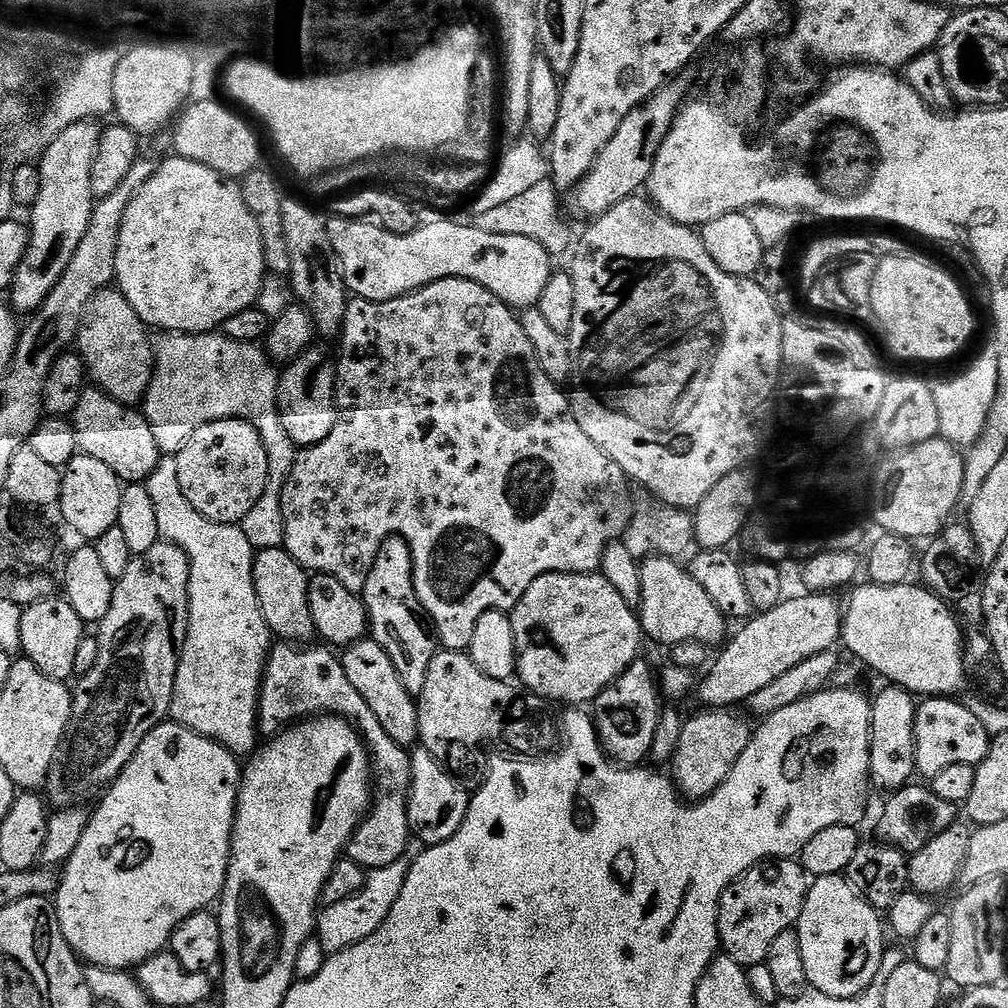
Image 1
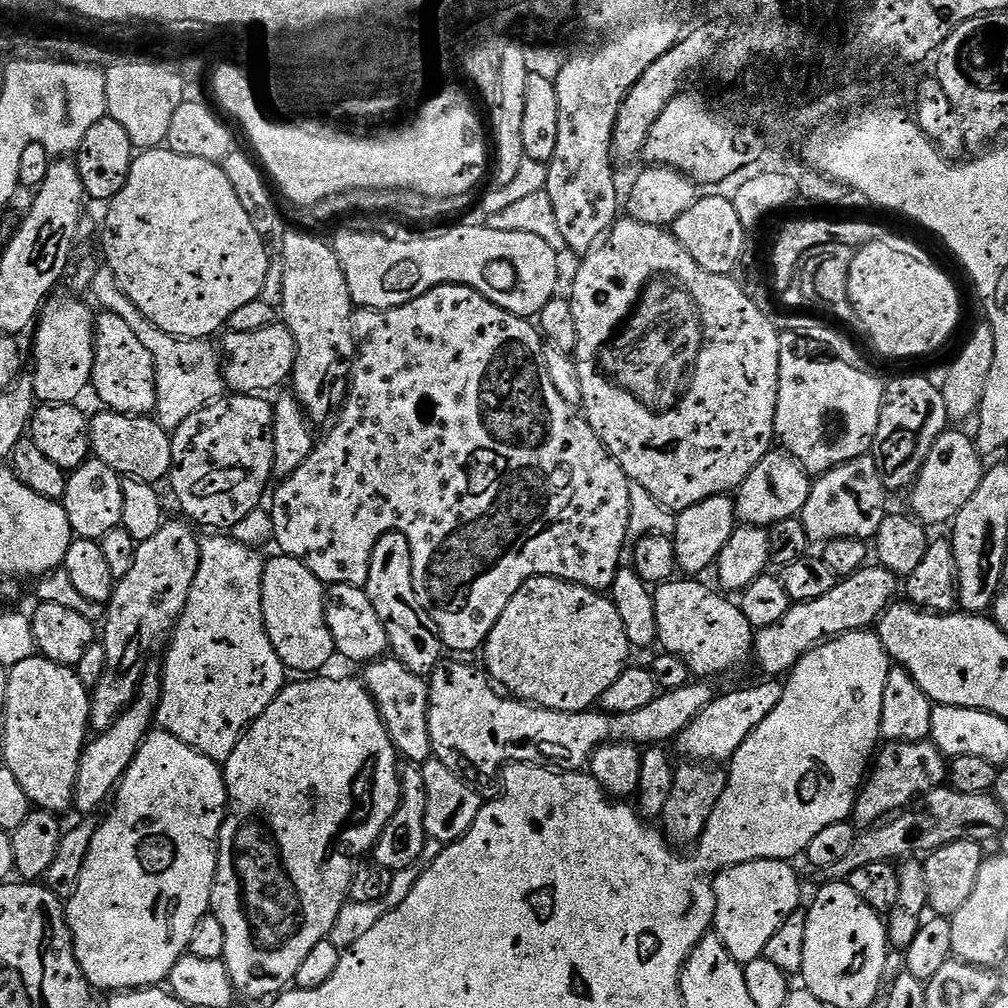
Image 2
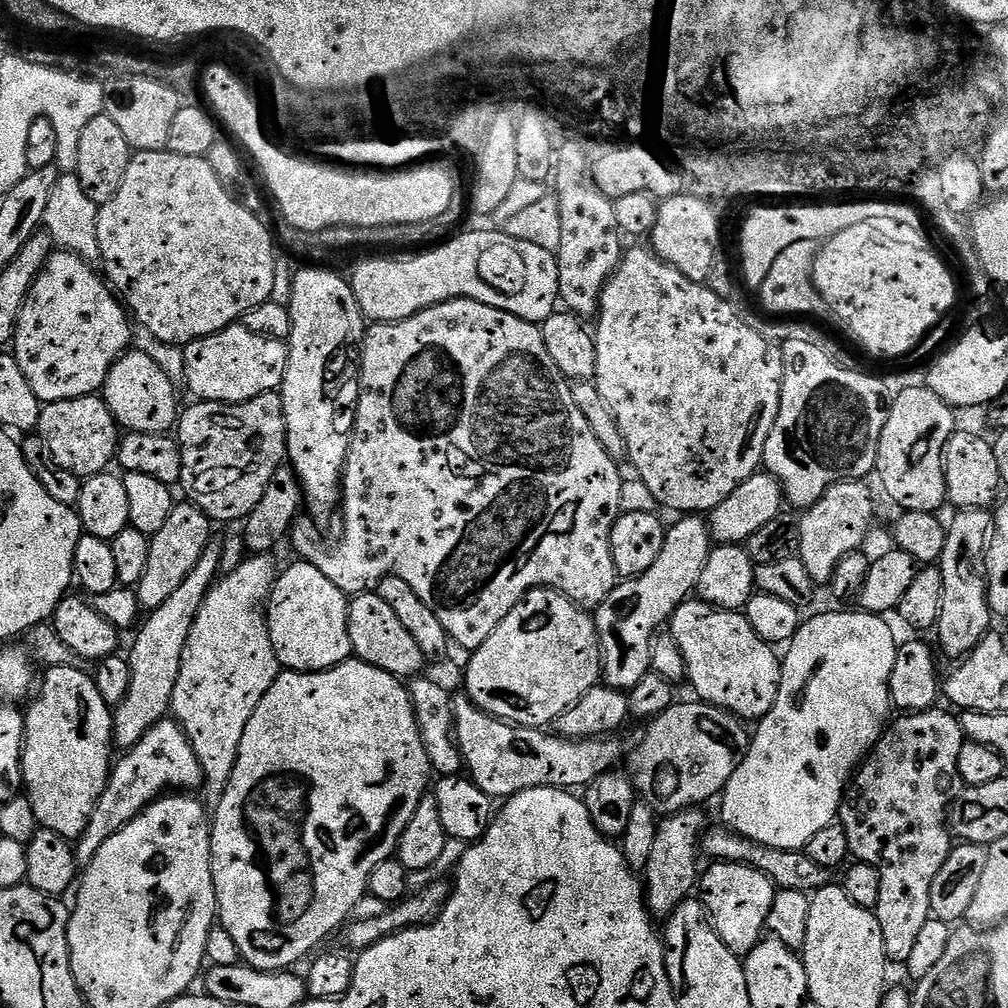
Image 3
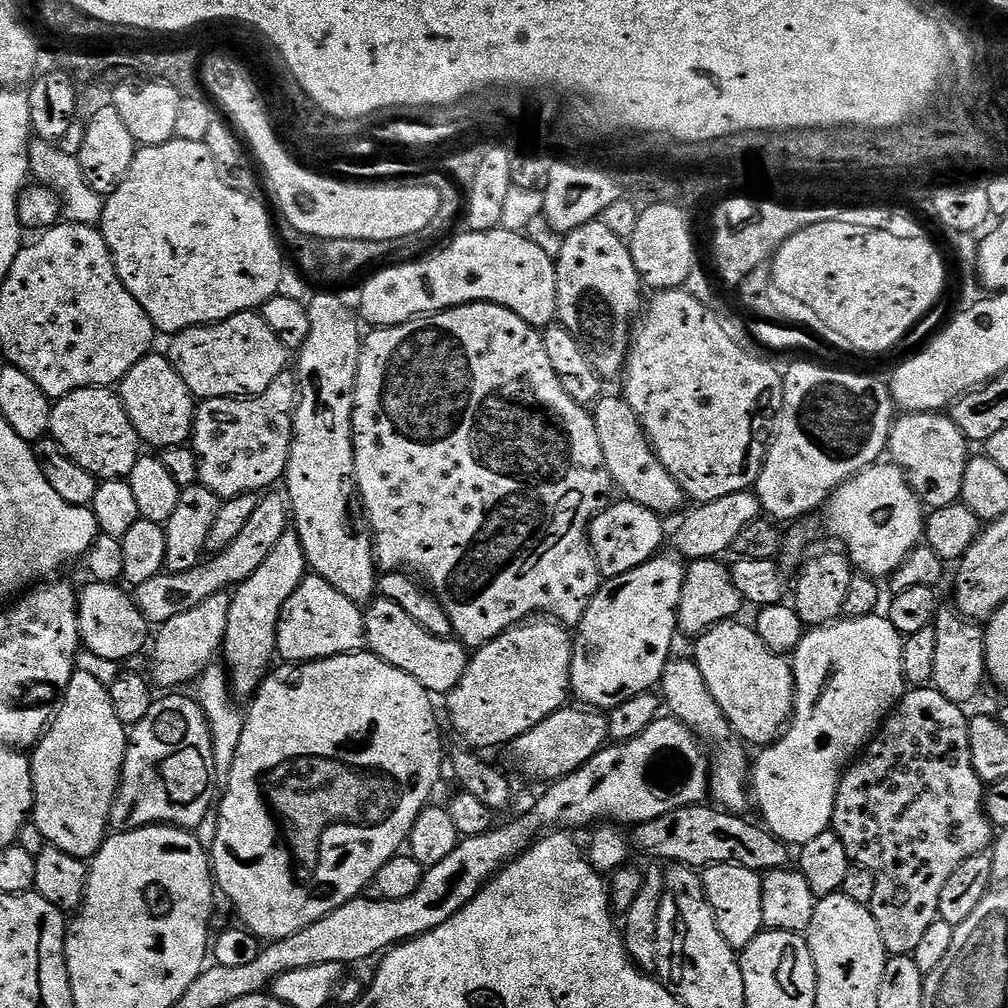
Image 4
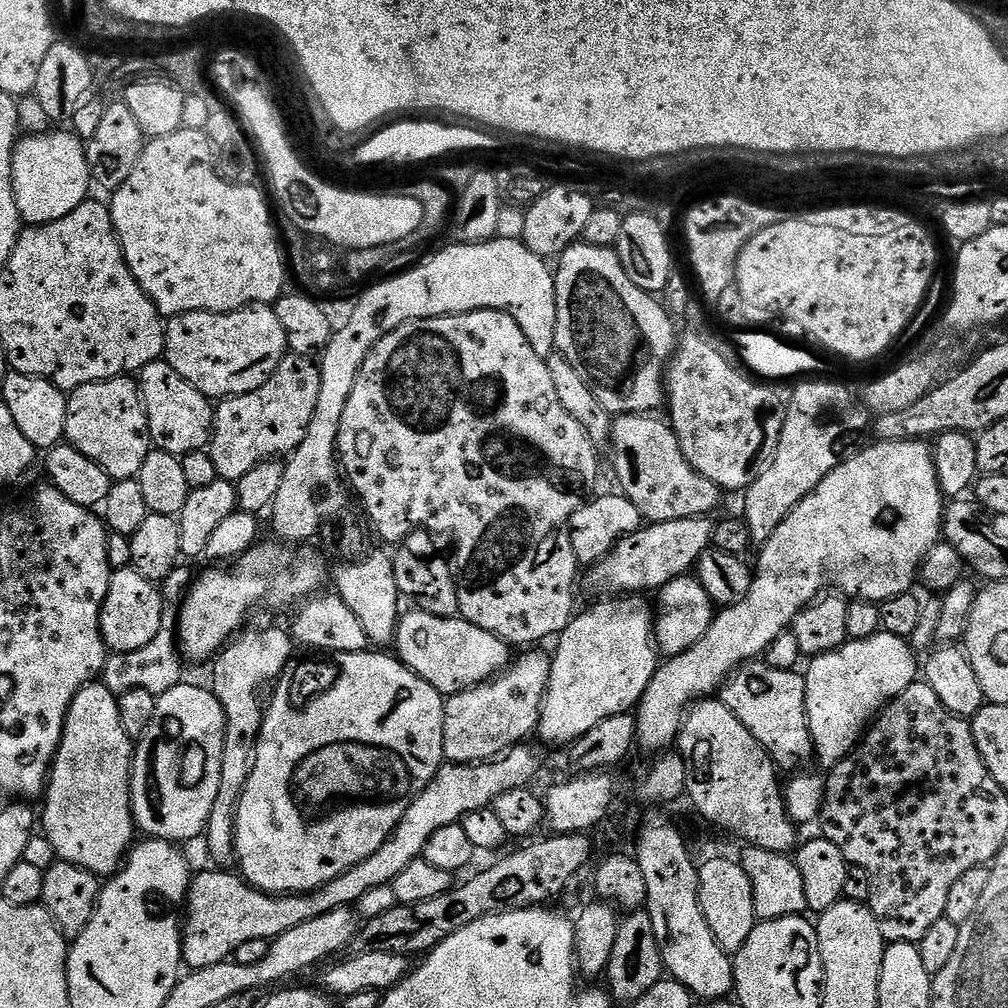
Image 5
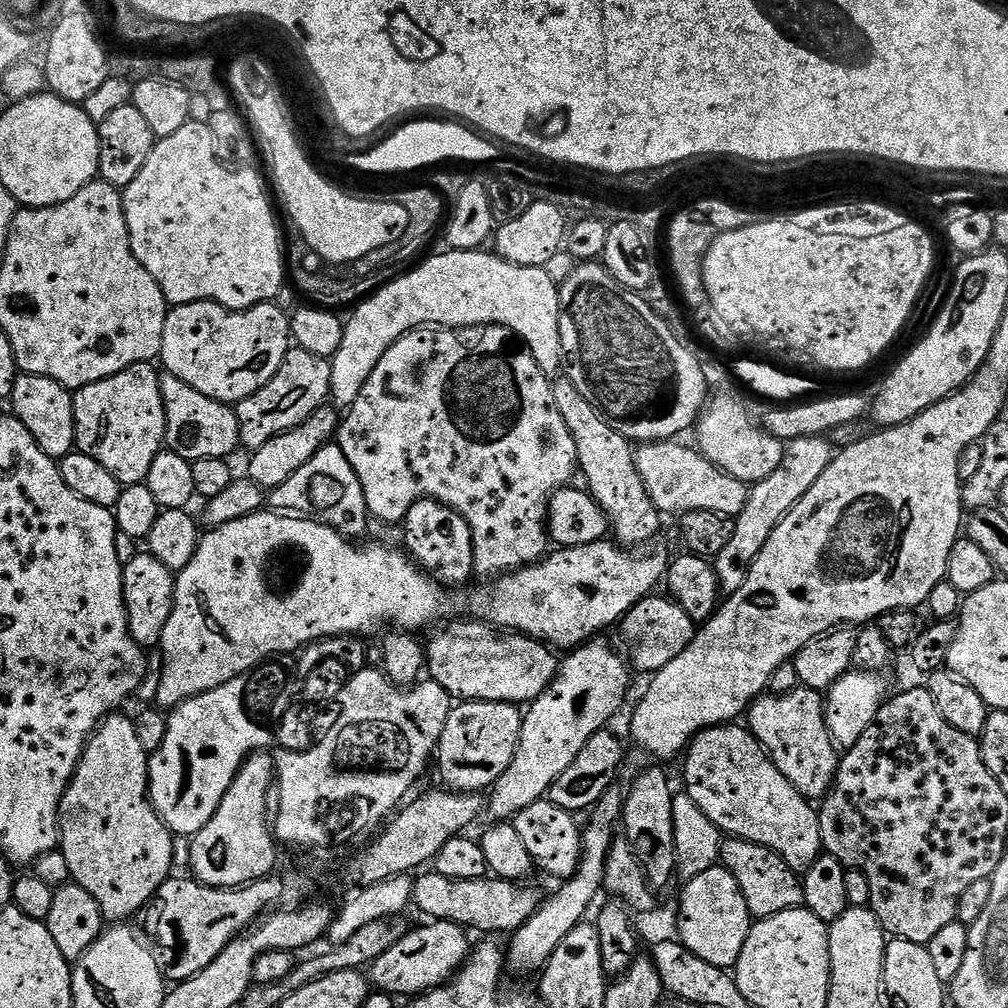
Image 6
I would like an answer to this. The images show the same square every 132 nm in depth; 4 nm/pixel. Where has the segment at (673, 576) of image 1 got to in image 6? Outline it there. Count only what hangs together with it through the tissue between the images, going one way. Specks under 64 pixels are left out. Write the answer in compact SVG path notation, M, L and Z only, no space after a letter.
M798 686L792 692L765 694L746 713L746 727L763 746L786 779L810 802L823 801L836 780L841 753L826 726L826 700L813 688Z

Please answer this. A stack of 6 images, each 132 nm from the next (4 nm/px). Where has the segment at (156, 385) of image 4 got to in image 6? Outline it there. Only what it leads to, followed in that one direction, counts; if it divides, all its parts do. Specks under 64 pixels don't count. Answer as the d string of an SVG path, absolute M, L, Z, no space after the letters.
M161 375L160 385L166 410L164 443L167 451L191 462L198 458L228 458L235 448L241 447L240 423L229 405L194 390L176 376Z

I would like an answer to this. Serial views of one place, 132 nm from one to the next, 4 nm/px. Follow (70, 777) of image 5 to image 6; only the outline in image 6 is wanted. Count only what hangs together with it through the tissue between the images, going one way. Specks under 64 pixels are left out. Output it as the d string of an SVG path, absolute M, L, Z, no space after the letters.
M113 714L92 733L84 748L72 781L60 803L60 847L66 854L72 880L98 902L105 921L128 922L135 912L153 903L160 887L170 879L172 866L172 841L174 834L162 822L148 797L148 757L142 750L138 730L124 714Z

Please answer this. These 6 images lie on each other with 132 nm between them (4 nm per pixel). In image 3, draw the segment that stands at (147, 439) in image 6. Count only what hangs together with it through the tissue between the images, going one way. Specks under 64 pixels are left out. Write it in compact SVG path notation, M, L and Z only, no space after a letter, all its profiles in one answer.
M94 395L44 404L40 409L38 434L46 446L50 446L50 454L54 454L54 462L58 462L58 466L70 470L70 474L87 478L109 471L111 464L108 463L116 460L122 432L106 402L99 395Z

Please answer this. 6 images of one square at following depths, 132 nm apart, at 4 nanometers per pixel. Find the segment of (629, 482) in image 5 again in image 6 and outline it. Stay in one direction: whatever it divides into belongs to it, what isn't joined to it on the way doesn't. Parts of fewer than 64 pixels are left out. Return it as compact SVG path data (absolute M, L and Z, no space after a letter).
M653 440L641 443L635 449L638 474L642 474L642 482L646 486L646 494L650 494L657 512L661 514L669 512L673 518L679 518L685 512L697 512L698 510L706 510L707 512L713 512L719 516L727 516L729 518L742 514L742 506L746 506L749 485L738 482L738 478L734 478L730 474L726 474L718 466L714 466L695 447L689 446L687 448L686 445L680 443L684 442Z

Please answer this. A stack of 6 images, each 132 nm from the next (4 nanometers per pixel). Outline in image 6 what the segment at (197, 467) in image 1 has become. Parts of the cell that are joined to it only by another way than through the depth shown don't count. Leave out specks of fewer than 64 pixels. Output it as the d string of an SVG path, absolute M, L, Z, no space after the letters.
M291 347L274 378L266 382L250 398L239 401L234 411L240 423L240 442L248 450L255 450L266 446L266 442L272 436L282 434L310 418L319 408L325 407L329 399L332 387L332 362L327 356L310 354L310 350L302 350Z

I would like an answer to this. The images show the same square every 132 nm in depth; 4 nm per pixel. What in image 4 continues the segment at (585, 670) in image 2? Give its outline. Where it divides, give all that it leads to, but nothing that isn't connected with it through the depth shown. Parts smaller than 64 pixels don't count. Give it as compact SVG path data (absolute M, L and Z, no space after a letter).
M537 614L529 619L516 624L512 628L506 629L498 638L494 638L489 644L484 644L481 648L475 649L471 653L466 670L462 674L462 678L458 682L458 686L454 686L454 690L450 690L446 694L448 700L448 720L452 723L452 728L465 740L467 747L472 750L484 750L480 748L496 748L499 744L504 746L511 745L513 740L518 739L522 734L526 734L526 730L530 730L534 726L538 726L538 722L542 722L542 718L550 718L550 714L554 714L559 708L565 707L570 700L570 666L572 665L572 645L574 636L565 625L551 619L545 618L543 615Z

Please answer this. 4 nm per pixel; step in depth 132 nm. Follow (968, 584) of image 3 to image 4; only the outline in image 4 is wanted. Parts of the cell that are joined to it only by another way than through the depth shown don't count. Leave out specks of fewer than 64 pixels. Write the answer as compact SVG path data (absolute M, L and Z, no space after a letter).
M955 610L937 611L934 621L934 674L931 687L937 688L950 702L961 706L975 698L986 684L986 646L984 645L984 628L975 620L967 620Z

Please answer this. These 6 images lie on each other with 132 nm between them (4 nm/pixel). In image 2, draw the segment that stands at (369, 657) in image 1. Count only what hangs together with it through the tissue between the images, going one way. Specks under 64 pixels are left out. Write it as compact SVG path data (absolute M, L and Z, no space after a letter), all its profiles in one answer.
M381 658L363 665L362 683L367 686L368 692L380 711L380 717L388 732L396 751L407 763L412 766L422 766L433 759L434 753L430 742L428 729L428 680L414 674L402 661L395 658Z

